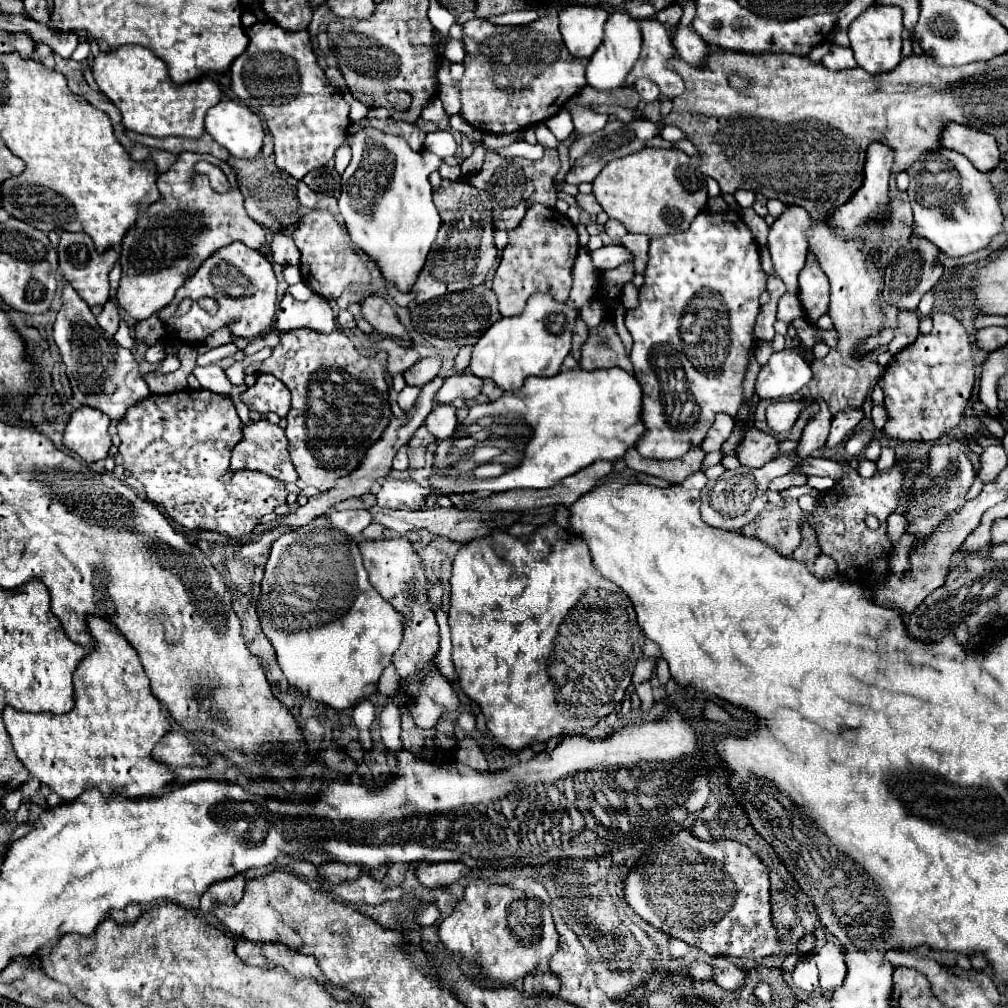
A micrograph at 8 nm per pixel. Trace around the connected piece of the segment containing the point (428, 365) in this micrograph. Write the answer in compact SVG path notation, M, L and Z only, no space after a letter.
M439 357L419 359L411 369L405 371L405 381L409 385L423 387L423 385L427 385L427 381L431 381L439 375L439 369L441 369L441 359Z

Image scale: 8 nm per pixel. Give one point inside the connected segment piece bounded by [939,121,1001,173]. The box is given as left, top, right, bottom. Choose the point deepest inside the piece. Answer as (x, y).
(981, 149)

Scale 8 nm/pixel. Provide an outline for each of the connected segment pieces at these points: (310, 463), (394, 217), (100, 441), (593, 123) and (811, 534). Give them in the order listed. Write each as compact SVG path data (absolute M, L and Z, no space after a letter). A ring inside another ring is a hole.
M291 329L281 331L279 339L271 357L263 361L261 373L275 375L291 391L293 401L285 435L299 479L319 491L329 491L339 477L359 465L391 419L389 389L383 379L387 353L383 357L361 357L351 345L349 331L343 329L327 335L311 329ZM339 437L347 437L347 449Z
M365 129L351 139L353 159L343 173L339 211L351 241L377 265L381 277L401 293L409 293L425 265L427 253L441 225L439 211L431 201L429 173L443 159L431 151L413 153L407 141Z
M81 407L71 415L65 427L63 445L87 463L107 459L111 447L109 423L111 419L99 413L99 409Z
M571 107L569 109L571 117L573 117L573 125L575 125L575 131L577 133L595 133L595 131L601 131L607 123L607 119L599 117L597 113L593 113L591 109L581 109L581 107Z
M803 523L801 533L803 533L803 541L801 541L801 545L795 549L793 559L795 559L795 561L803 561L803 563L815 561L815 559L821 555L821 549L819 549L819 545L817 545L815 529L813 529L809 523Z

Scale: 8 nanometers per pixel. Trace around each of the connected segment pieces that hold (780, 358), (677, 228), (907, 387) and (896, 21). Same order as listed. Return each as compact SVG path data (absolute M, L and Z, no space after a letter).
M783 349L779 353L773 353L769 363L761 367L755 381L755 393L759 399L789 397L805 387L811 377L813 373L809 369L809 363L793 349Z
M645 147L623 159L611 161L593 181L593 195L603 211L621 221L629 233L641 233L649 239L681 233L705 209L705 177L689 155L679 149Z
M933 313L933 331L899 351L877 385L883 389L889 421L883 429L891 441L937 441L963 417L975 383L971 337L951 313Z
M873 5L865 9L859 17L855 17L847 29L851 49L855 53L855 61L869 73L885 73L899 65L901 55L901 35L903 35L903 11L893 5Z

